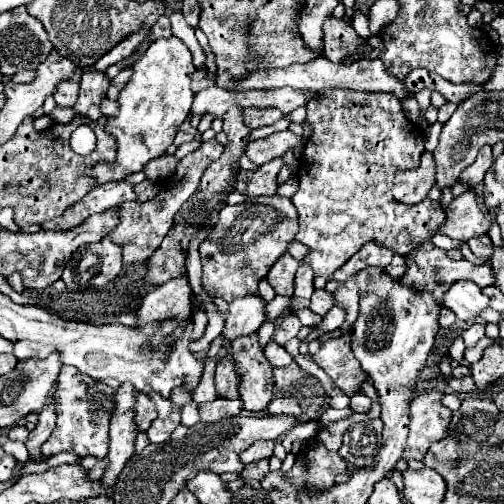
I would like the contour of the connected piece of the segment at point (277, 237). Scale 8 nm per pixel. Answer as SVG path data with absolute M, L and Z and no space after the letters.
M281 195L271 197L247 197L239 205L225 205L219 211L219 223L199 245L203 263L201 285L215 299L221 297L227 303L259 293L259 281L269 273L271 265L287 253L291 241L299 231L297 209L291 199Z

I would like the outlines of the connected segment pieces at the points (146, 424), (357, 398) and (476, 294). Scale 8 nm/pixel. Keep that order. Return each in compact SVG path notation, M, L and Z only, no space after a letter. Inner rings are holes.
M139 393L137 405L135 405L135 419L137 419L139 431L147 431L155 417L157 413L155 413L155 403L151 401L151 397L147 393Z
M355 393L351 397L351 409L355 409L357 413L367 413L371 409L371 399L365 397L363 393Z
M457 281L443 297L443 305L455 311L457 319L473 321L481 315L483 309L489 307L487 297L483 295L481 287L473 281Z

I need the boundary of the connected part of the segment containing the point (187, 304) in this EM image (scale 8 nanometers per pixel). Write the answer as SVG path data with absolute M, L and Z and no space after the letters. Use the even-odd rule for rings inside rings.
M181 275L171 279L147 293L137 311L139 321L135 327L143 327L153 321L171 321L175 317L187 319L191 313L191 301L193 289L189 285L189 277Z

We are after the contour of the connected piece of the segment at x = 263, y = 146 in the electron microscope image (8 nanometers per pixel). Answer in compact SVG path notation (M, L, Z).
M289 129L275 132L263 139L253 141L247 147L247 155L255 165L263 165L267 161L283 157L287 149L295 149L303 143L303 138L296 136Z

